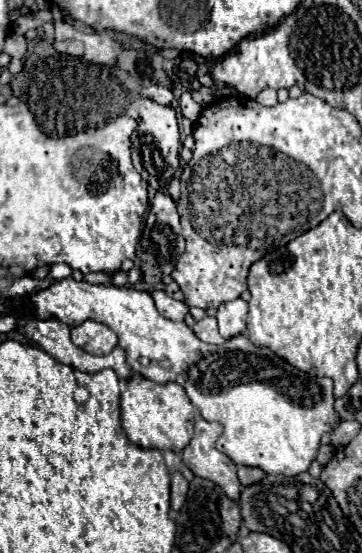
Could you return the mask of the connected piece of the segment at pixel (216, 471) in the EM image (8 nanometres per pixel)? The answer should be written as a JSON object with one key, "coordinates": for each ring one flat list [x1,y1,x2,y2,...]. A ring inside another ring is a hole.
{"coordinates":[[198,419,194,423,194,437,190,445,180,453,180,459,192,469,194,475,214,481,228,497,238,503,242,485,236,477,234,461,216,449,216,441,222,435,222,425]]}

